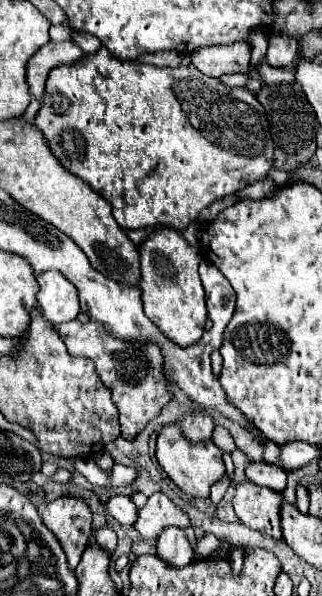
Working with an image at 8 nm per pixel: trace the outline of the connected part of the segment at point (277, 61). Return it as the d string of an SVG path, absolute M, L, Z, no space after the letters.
M273 35L269 49L267 49L267 63L271 67L287 67L293 63L293 59L297 57L297 39L289 37L289 35Z

